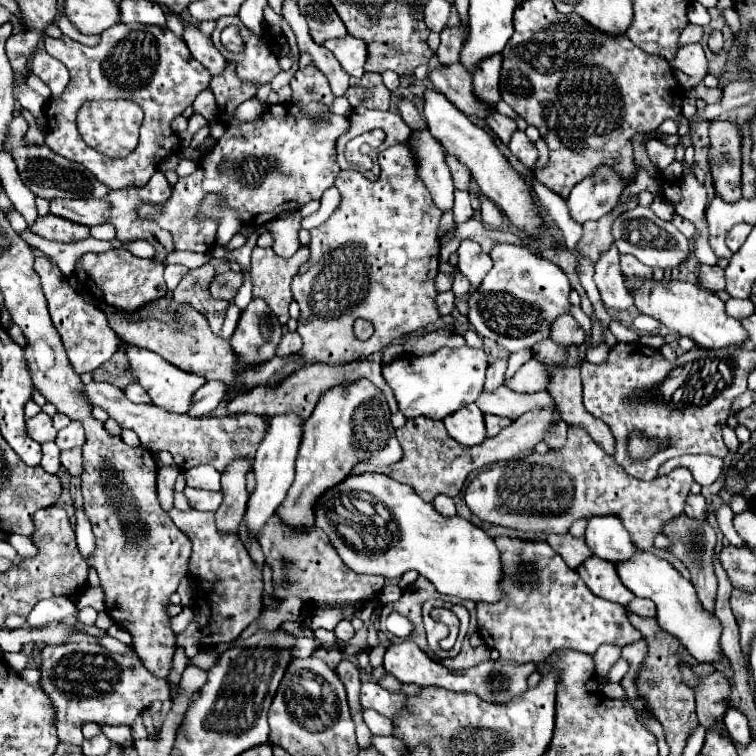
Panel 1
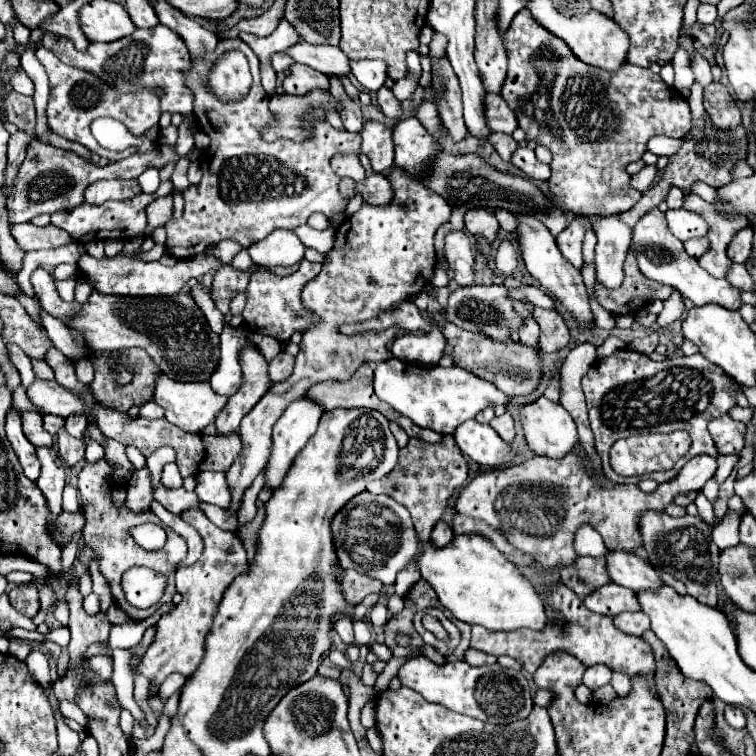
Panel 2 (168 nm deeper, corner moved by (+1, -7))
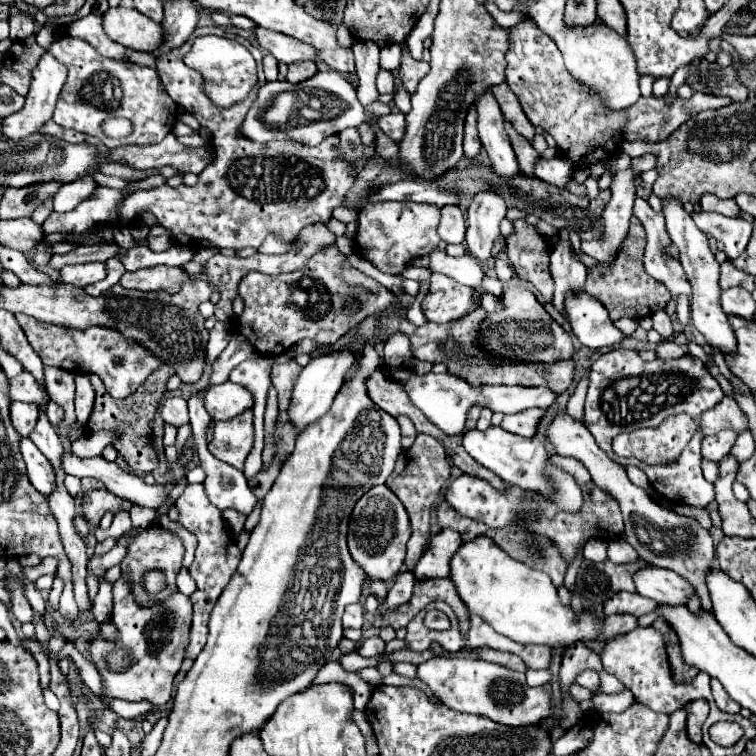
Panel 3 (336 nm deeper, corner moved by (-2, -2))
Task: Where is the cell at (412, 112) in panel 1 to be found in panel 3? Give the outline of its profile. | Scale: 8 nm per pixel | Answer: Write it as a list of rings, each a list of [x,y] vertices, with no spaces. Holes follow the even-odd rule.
[[[385,69],[379,71],[379,75],[377,75],[377,89],[381,93],[391,93],[395,89],[395,79],[393,79],[393,75],[389,71],[385,71]]]

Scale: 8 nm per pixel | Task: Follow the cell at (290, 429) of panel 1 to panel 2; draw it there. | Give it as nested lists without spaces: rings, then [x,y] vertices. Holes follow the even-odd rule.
[[[300,398],[300,400],[292,402],[284,410],[284,414],[280,416],[280,420],[274,424],[274,432],[272,432],[272,452],[270,452],[268,464],[262,470],[264,472],[264,482],[266,482],[266,486],[272,492],[280,488],[284,476],[288,474],[288,470],[290,470],[294,458],[296,458],[296,454],[306,446],[308,438],[312,438],[312,434],[316,432],[316,426],[318,426],[320,416],[322,416],[322,408],[316,402],[312,402],[308,398]]]

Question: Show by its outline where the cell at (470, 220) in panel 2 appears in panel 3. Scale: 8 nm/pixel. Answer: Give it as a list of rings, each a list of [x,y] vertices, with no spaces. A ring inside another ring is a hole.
[[[481,191],[473,197],[467,211],[465,243],[475,259],[487,261],[491,257],[493,243],[501,237],[499,223],[505,217],[505,209],[503,197],[495,191]]]

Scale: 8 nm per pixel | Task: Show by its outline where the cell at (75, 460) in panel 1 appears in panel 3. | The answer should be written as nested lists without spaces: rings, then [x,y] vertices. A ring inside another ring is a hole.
[[[45,367],[45,383],[47,393],[51,401],[59,403],[65,409],[65,421],[59,425],[59,433],[65,435],[65,431],[75,423],[75,411],[73,411],[73,397],[75,397],[75,383],[73,373],[59,369],[59,367]]]

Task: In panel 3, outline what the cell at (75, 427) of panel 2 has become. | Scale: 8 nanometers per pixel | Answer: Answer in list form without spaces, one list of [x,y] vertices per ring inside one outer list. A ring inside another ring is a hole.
[[[79,373],[75,377],[75,413],[77,413],[77,425],[85,427],[91,411],[93,411],[93,401],[95,401],[95,391],[89,383],[89,377],[85,373]]]

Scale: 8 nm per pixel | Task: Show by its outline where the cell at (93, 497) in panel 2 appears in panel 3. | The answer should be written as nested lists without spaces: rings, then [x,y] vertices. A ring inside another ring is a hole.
[[[149,527],[149,529],[145,529],[143,533],[139,533],[139,535],[135,535],[131,539],[127,555],[121,561],[121,569],[123,569],[123,575],[127,573],[133,579],[133,593],[135,593],[139,605],[147,605],[149,607],[153,603],[159,603],[159,601],[167,599],[167,595],[177,591],[175,577],[177,577],[177,573],[181,569],[181,559],[183,559],[183,545],[179,543],[179,539],[175,539],[175,535],[171,535],[169,531],[163,531],[161,527]],[[153,569],[159,569],[159,571],[165,573],[165,597],[153,597],[151,593],[145,591],[143,575],[147,571],[153,571]]]

